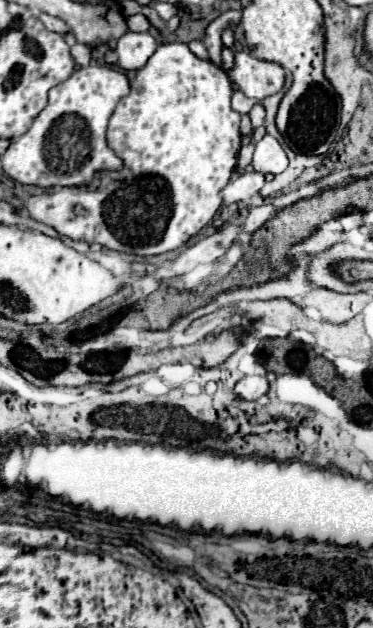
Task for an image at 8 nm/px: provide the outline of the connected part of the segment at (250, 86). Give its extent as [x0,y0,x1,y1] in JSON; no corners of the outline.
[230,52,286,100]

